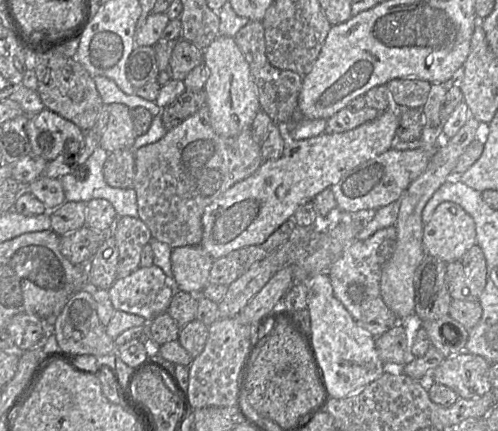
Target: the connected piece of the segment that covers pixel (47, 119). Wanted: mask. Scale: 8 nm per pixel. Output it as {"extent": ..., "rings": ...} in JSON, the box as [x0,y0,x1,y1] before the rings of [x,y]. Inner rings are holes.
{"extent":[27,108,85,161],"rings":[[[46,108],[29,117],[27,134],[31,154],[46,161],[53,161],[60,155],[76,155],[85,146],[83,130]]]}

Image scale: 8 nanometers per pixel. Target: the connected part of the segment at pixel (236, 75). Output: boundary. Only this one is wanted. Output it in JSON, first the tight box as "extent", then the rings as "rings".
{"extent":[203,35,261,137],"rings":[[[218,35],[203,50],[203,63],[209,69],[209,77],[204,85],[206,106],[209,109],[210,125],[224,137],[233,137],[250,128],[257,113],[261,110],[257,86],[248,62],[233,37]]]}

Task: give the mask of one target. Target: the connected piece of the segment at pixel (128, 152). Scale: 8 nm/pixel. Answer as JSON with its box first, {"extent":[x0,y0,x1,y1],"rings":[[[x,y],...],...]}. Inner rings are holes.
{"extent":[103,149,135,188],"rings":[[[132,149],[115,150],[108,153],[103,165],[105,182],[114,188],[133,188],[135,158]]]}

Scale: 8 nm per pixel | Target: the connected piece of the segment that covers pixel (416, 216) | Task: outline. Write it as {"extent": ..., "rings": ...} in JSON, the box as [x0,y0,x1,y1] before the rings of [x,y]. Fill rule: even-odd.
{"extent":[380,117,480,322],"rings":[[[470,117],[465,125],[451,138],[445,141],[443,146],[436,149],[424,172],[418,176],[407,188],[402,196],[402,202],[398,211],[395,227],[397,241],[394,251],[384,264],[380,280],[380,292],[383,301],[396,315],[399,322],[403,322],[414,313],[414,273],[424,259],[426,252],[423,245],[422,211],[433,193],[452,174],[459,156],[466,147],[476,138],[476,131],[480,122]]]}

